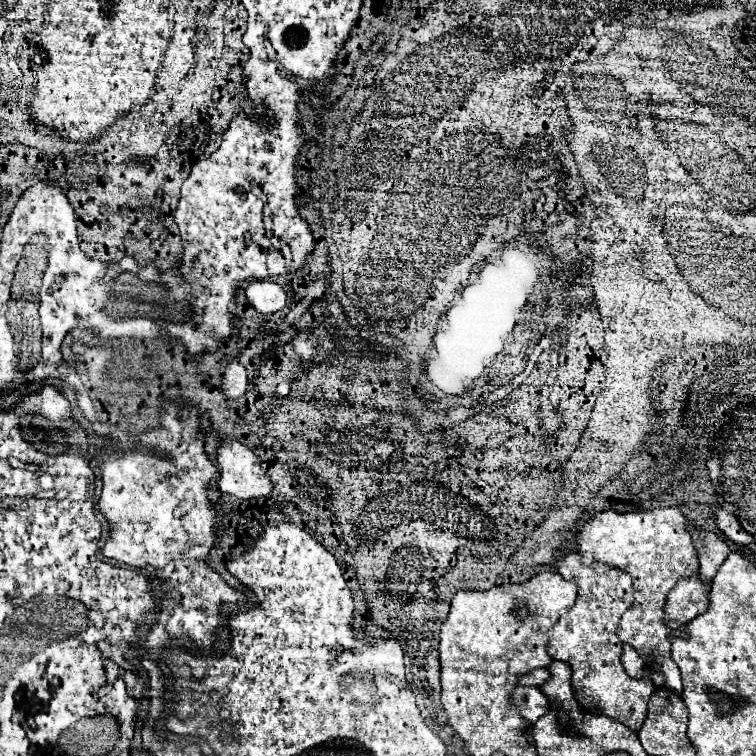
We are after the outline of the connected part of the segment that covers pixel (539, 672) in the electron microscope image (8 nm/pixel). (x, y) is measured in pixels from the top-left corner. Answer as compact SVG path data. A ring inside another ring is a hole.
M534 669L532 673L528 673L528 675L524 675L520 679L520 685L536 685L536 687L540 687L548 679L550 679L550 671L548 669Z

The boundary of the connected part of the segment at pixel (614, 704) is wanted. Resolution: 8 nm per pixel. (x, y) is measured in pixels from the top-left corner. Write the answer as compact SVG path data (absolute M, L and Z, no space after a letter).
M570 553L560 557L558 573L570 577L578 585L578 599L572 609L560 615L560 621L548 631L548 653L552 659L572 665L572 691L574 697L590 713L608 715L622 721L630 729L640 729L654 685L646 679L632 679L622 663L622 641L616 635L620 617L634 601L634 585L628 573L592 559L590 555Z

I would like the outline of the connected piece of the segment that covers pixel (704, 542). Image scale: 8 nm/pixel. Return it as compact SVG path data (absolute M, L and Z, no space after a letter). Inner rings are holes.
M688 523L688 529L694 535L694 543L700 551L700 581L704 581L704 585L710 589L712 587L712 579L718 571L718 567L724 563L724 559L728 557L728 553L732 551L728 547L728 543L724 539L720 539L716 533L706 533L694 525Z

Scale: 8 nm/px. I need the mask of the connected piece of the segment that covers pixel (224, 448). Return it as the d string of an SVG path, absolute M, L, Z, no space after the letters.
M228 441L218 449L218 489L234 497L268 497L272 483L260 467L260 459L242 443Z

